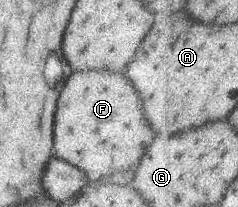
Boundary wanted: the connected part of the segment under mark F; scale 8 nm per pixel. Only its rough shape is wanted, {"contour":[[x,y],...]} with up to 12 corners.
{"contour":[[123,74],[67,77],[53,156],[127,184],[153,132]]}

